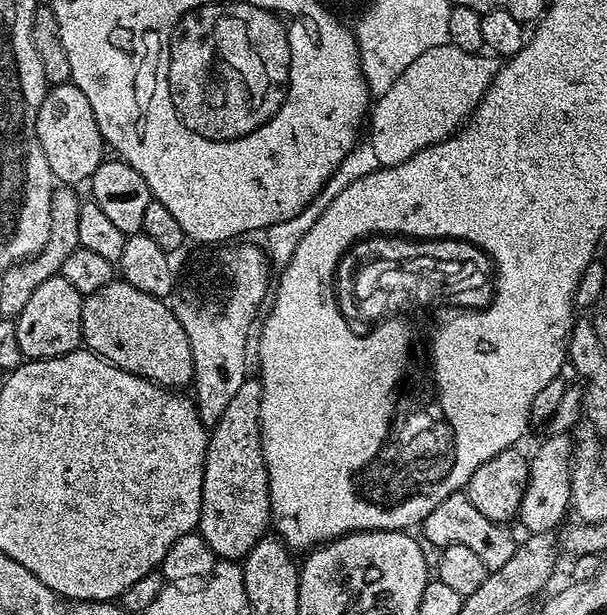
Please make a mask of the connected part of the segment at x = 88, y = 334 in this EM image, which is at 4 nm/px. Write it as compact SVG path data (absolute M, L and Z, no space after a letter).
M114 278L106 286L102 286L102 290L94 290L94 294L84 297L82 344L87 351L97 352L101 358L109 360L114 366L130 374L138 374L155 384L161 384L164 388L184 390L192 384L194 362L190 354L190 338L186 338L182 322L178 322L171 307L161 297L134 290L134 286L130 286L123 278Z

